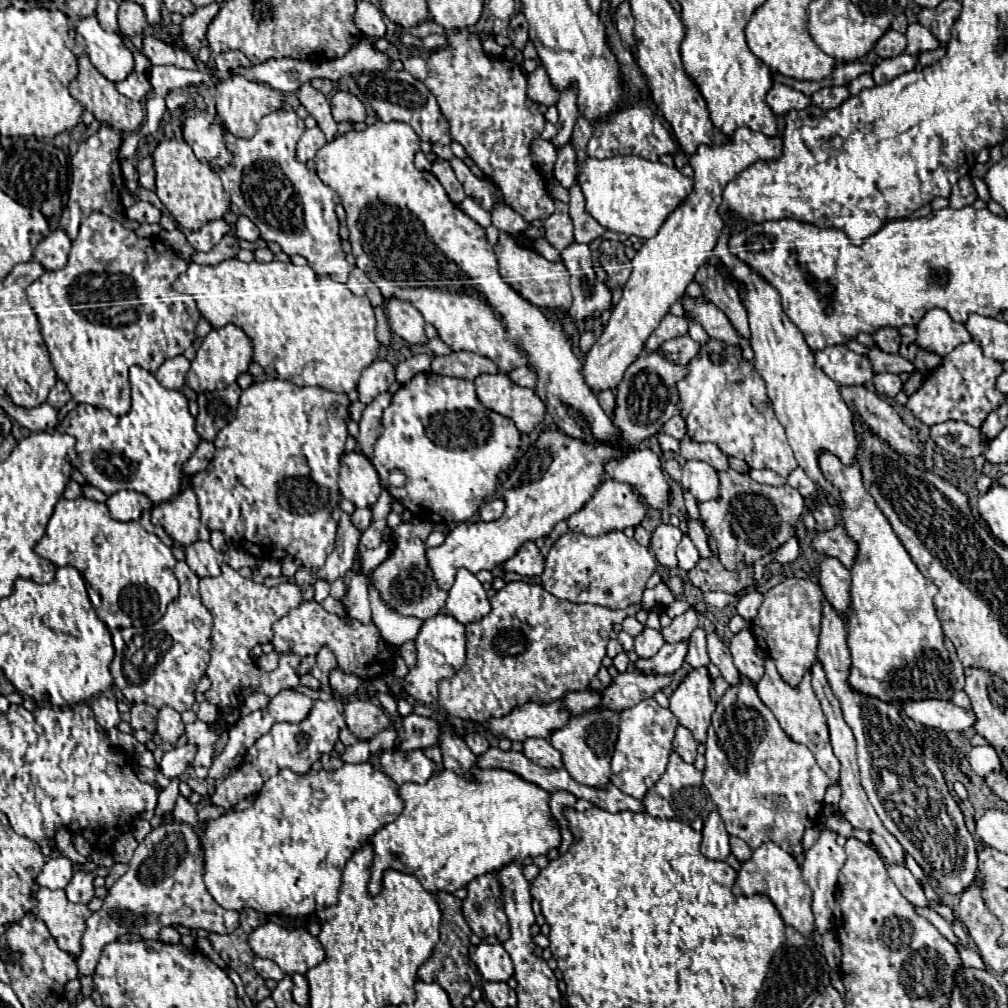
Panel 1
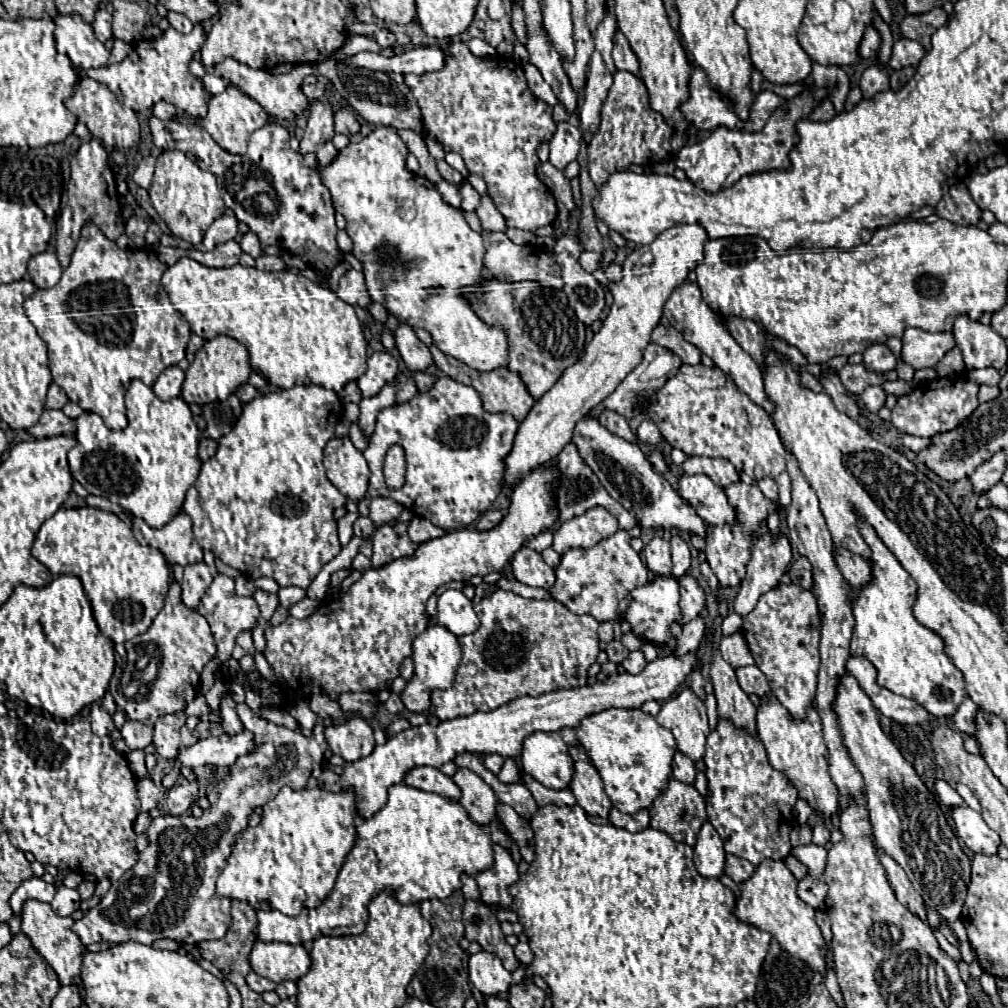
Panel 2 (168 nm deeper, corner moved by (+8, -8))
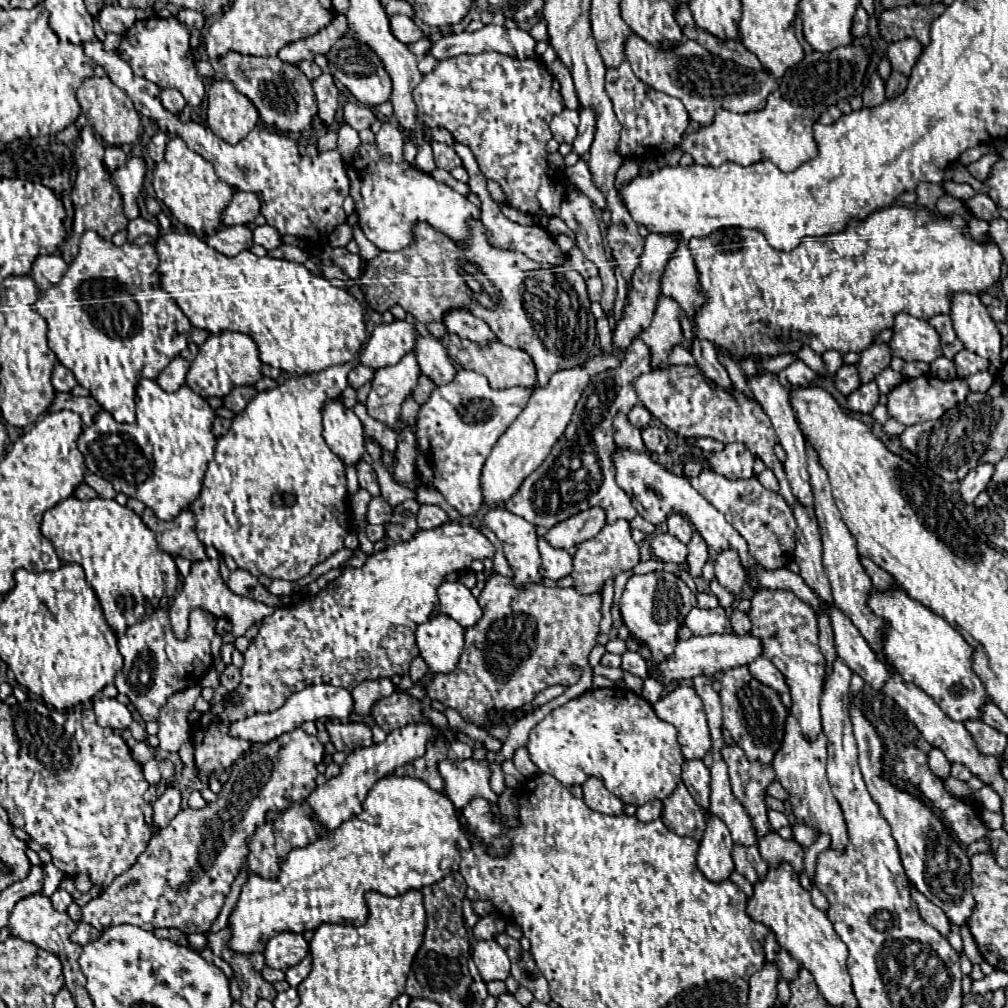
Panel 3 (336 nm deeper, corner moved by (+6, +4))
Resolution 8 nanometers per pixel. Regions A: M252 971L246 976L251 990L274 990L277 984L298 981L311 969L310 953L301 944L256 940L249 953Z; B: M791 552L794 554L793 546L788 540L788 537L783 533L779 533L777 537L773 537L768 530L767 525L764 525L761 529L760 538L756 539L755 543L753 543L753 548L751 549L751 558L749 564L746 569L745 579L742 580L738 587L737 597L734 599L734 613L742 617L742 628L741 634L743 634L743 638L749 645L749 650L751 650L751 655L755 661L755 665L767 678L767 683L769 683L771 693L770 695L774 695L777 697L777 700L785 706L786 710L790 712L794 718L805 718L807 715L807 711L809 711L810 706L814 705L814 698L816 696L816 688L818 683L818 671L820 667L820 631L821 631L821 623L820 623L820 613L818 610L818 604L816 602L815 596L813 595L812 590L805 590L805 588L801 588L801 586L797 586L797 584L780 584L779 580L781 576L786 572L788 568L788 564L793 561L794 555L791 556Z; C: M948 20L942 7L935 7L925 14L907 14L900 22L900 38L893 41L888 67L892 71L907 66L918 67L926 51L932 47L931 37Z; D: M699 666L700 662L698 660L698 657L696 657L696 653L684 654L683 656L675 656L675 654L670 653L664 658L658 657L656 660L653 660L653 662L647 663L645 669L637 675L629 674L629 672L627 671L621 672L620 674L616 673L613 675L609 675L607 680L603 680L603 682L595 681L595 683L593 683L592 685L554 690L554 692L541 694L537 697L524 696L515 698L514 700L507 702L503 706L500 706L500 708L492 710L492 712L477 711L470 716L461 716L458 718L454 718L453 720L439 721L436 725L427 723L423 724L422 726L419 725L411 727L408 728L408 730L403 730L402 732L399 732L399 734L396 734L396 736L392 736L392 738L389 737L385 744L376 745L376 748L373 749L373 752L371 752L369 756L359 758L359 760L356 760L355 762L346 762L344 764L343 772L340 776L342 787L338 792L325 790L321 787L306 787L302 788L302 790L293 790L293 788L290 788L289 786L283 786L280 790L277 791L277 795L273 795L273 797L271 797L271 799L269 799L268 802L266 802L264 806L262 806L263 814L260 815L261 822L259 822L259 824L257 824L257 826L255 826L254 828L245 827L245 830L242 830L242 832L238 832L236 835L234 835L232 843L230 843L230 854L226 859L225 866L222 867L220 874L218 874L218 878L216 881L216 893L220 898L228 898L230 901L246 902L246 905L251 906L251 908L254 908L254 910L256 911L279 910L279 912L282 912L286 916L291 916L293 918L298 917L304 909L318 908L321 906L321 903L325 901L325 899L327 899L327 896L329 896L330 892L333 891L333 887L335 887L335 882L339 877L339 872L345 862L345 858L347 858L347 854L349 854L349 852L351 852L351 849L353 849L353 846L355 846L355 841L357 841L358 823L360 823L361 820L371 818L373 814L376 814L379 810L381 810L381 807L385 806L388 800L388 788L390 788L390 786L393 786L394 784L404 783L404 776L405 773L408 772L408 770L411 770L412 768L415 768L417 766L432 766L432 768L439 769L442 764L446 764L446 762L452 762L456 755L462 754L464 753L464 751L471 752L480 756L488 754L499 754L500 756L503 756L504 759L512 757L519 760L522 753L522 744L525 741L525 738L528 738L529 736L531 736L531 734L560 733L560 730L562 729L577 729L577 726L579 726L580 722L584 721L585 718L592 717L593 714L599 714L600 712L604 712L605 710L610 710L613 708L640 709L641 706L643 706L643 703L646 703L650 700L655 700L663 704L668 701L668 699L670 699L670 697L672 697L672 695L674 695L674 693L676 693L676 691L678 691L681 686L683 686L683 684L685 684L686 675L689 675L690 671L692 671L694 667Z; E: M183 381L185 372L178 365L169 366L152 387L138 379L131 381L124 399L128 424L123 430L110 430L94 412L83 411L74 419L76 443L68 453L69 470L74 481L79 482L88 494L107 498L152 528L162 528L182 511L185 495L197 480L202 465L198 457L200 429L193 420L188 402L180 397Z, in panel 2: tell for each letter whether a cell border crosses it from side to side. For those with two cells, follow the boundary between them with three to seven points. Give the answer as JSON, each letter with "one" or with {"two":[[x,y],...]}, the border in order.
{"A":{"two":[[252,971],[268,977],[277,983]]},"B":{"two":[[779,584],[769,589],[757,601],[753,609],[742,617]]},"C":{"two":[[901,37],[916,39],[926,50]]},"D":{"two":[[342,787],[350,786],[354,790],[358,816],[361,819]]},"E":{"two":[[152,387],[152,391],[160,399],[179,397]]}}

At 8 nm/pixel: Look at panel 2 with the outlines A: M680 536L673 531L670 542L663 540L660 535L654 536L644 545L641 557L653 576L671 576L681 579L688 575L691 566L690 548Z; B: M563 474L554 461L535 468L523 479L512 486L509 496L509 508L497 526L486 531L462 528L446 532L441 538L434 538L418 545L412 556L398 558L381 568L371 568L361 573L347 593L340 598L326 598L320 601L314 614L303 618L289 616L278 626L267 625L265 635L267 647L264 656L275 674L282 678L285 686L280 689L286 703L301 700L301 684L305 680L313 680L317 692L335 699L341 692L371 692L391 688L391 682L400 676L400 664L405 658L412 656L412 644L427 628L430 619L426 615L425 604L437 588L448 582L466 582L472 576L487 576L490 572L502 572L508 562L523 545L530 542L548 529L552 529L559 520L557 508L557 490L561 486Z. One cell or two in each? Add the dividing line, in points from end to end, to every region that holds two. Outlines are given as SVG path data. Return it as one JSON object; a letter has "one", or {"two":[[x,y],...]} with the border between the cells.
{"A":{"two":[[670,542],[670,558],[672,574]]},"B":"one"}

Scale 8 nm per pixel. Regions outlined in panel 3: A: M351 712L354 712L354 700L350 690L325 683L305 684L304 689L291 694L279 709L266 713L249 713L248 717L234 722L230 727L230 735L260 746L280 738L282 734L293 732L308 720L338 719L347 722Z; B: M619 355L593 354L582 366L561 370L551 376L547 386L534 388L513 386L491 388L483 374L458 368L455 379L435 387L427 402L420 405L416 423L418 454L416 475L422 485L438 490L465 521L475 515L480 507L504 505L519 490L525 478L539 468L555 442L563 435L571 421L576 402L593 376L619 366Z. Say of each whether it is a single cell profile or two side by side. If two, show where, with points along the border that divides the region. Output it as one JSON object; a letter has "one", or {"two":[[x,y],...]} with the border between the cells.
{"A":"one","B":{"two":[[534,388],[529,400],[500,435],[484,461],[479,479],[483,503]]}}

